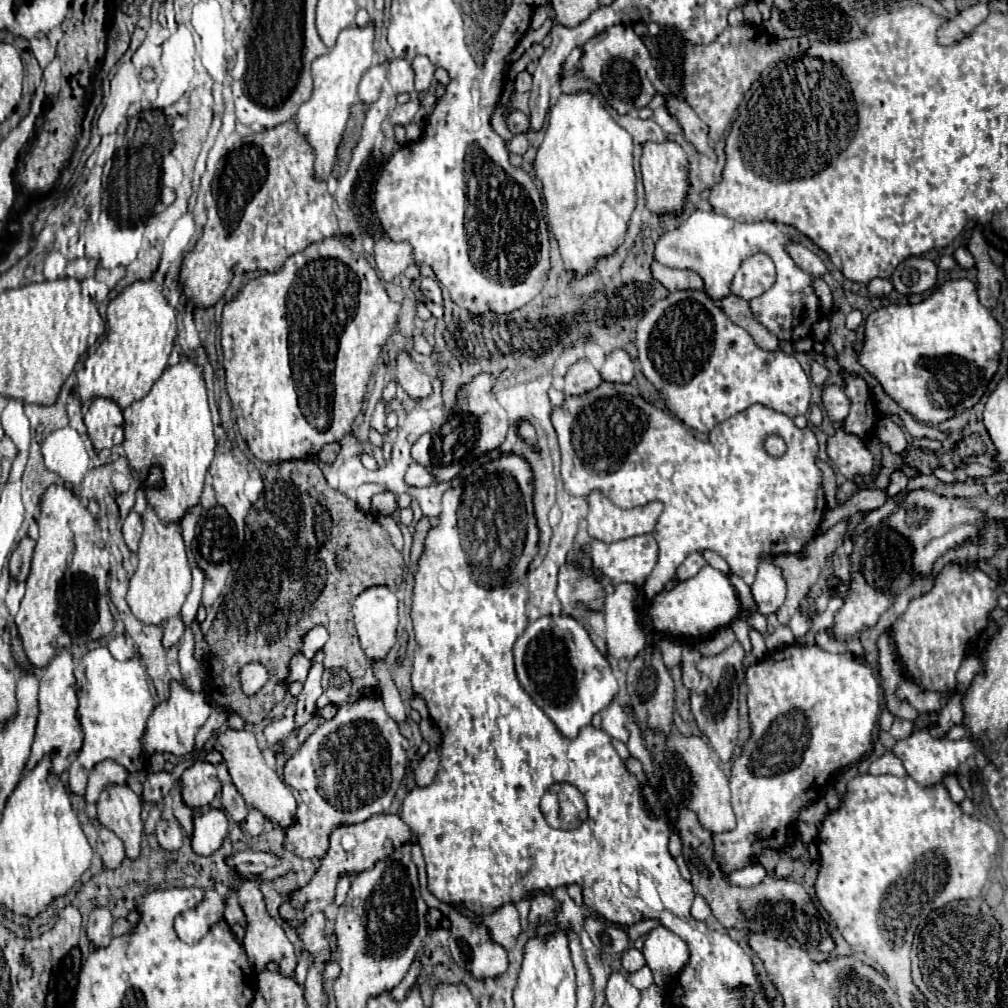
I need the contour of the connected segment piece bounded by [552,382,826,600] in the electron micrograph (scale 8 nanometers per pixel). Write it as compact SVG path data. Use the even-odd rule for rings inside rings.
M602 382L584 398L566 398L562 406L554 408L552 424L558 432L562 450L564 488L572 496L588 496L592 490L602 492L618 508L644 506L660 500L664 512L660 514L652 536L658 542L658 564L640 590L644 600L656 596L674 578L676 568L690 552L714 550L728 564L732 574L740 576L748 586L756 578L762 558L794 554L804 556L804 546L816 536L818 524L826 510L822 492L822 472L816 466L818 442L810 428L798 428L792 418L762 404L754 404L741 413L717 425L704 441L700 432L693 430L670 414L650 406L638 392L636 384ZM778 434L786 440L786 454L772 458L764 450L764 438ZM670 462L672 476L660 476L660 466Z

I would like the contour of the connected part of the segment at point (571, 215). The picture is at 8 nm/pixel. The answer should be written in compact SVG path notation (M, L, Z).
M562 94L556 106L550 110L548 128L538 148L534 170L542 182L542 194L546 202L546 216L550 230L554 232L564 268L572 276L588 276L600 258L610 256L624 242L630 216L636 208L636 174L632 166L632 136L620 128L612 116L610 107L604 106L596 94Z

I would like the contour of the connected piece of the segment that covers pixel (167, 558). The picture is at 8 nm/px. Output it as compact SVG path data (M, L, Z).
M148 506L144 516L144 532L140 540L140 550L138 550L138 566L134 576L130 578L130 588L128 588L128 606L132 614L142 622L142 624L154 624L162 626L170 616L176 616L186 602L186 594L190 592L190 566L186 558L186 548L182 540L182 530L180 524L162 524L156 516L156 512Z

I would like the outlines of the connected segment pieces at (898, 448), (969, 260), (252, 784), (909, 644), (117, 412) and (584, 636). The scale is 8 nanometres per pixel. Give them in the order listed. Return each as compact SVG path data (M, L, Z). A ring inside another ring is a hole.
M880 416L880 418L876 420L876 436L878 436L884 444L888 444L890 450L896 452L896 454L902 454L904 448L906 448L906 444L908 444L908 440L906 440L902 428L900 428L896 422L892 422L888 416Z
M960 246L956 252L954 252L954 258L956 258L956 262L962 266L962 268L972 268L974 266L974 256L964 248L964 246Z
M226 728L226 732L218 730L218 742L214 748L224 756L232 782L238 788L238 792L244 796L246 804L250 808L260 810L270 822L288 830L296 822L296 800L292 792L286 788L284 780L276 774L276 770L266 766L254 734L248 730L230 730L230 728Z
M972 564L944 566L936 576L932 590L910 600L906 612L892 624L892 638L896 630L894 642L906 676L924 690L952 694L956 690L956 672L966 658L966 650L988 626L996 602L996 582L986 572Z
M108 398L92 400L84 416L84 424L88 428L88 436L96 452L100 452L102 448L112 448L116 444L122 444L124 440L124 430L122 430L124 418L122 410L114 400Z
M566 614L530 622L514 644L514 664L522 688L566 738L576 738L580 728L588 726L592 716L618 694L618 680L608 658L594 646L588 630Z

